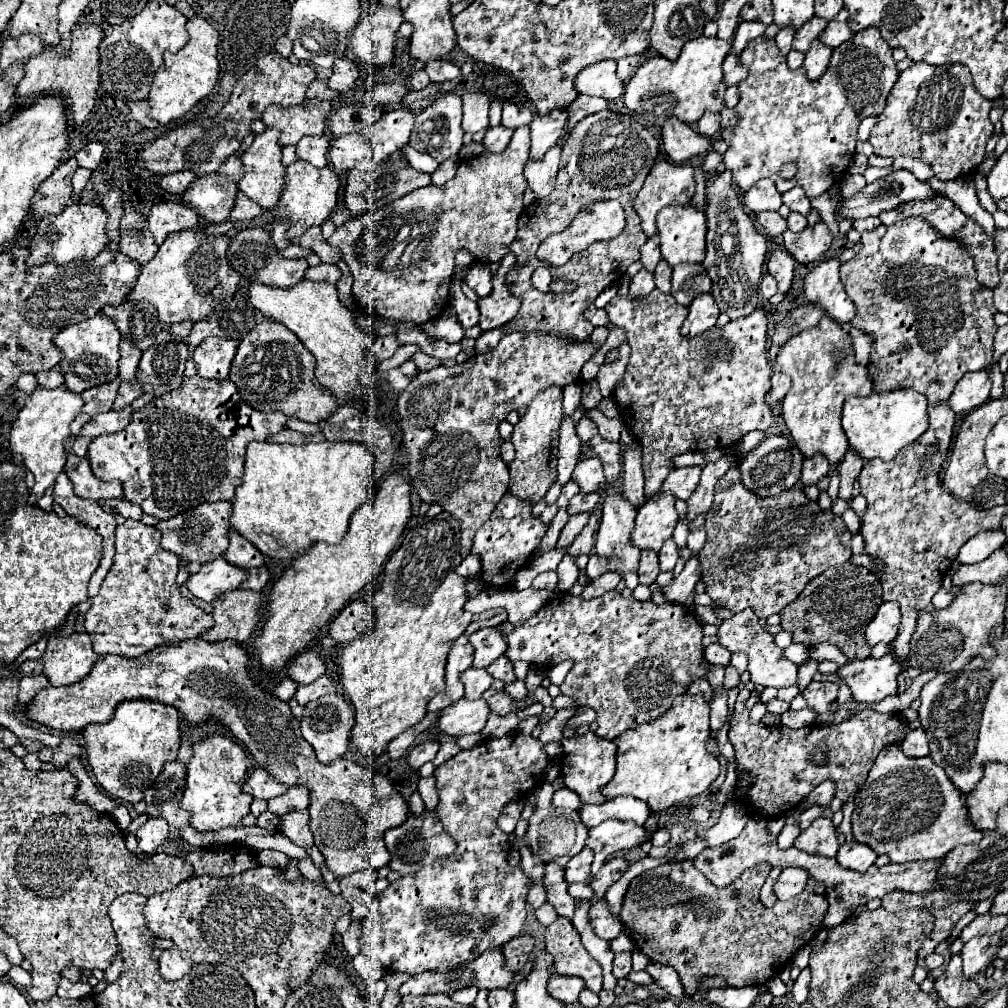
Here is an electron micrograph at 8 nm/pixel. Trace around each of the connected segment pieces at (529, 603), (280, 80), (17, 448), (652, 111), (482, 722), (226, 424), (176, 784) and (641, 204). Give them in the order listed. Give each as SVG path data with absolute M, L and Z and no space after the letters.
M484 588L480 596L470 598L464 604L464 610L478 614L491 608L506 608L508 610L508 620L510 624L522 624L524 620L530 620L536 610L540 610L546 600L550 598L548 590L502 590L502 588Z
M268 52L264 58L256 62L234 86L234 92L226 106L212 120L196 120L184 126L178 126L166 134L162 134L154 144L144 148L142 160L144 166L154 174L172 174L180 170L192 170L196 176L218 172L224 160L238 152L244 136L250 132L252 120L260 118L264 108L270 104L290 106L300 104L306 98L306 90L310 82L316 78L316 70L312 66L292 64L288 58L276 56L276 52Z
M36 386L36 390L26 398L24 408L18 412L18 418L12 424L10 444L12 444L12 450L22 456L24 466L36 478L36 484L30 494L32 504L44 496L46 488L54 486L56 476L64 470L64 464L66 464L64 442L70 436L70 424L82 412L82 406L84 406L82 396L68 392L68 388L64 386L54 388L54 390Z
M700 36L684 44L680 58L674 62L662 56L646 60L624 88L624 106L630 112L656 122L658 126L672 116L686 124L694 124L706 110L720 112L724 108L724 92L728 88L722 82L722 62L730 48L730 40Z
M458 700L456 704L448 706L448 710L442 710L442 716L438 720L438 730L442 730L448 736L464 736L480 732L486 726L490 708L488 704L478 700Z
M188 358L180 388L150 400L142 410L134 412L132 422L124 430L94 438L90 444L88 460L92 462L92 470L100 480L120 480L124 484L124 498L128 502L134 502L146 514L154 514L164 520L202 502L232 500L236 486L242 484L244 452L248 442L266 440L272 434L284 430L286 418L288 416L280 412L264 414L244 404L232 380L214 382L200 378L192 358Z
M180 760L164 764L164 770L156 778L146 792L144 792L144 802L148 806L148 816L162 816L168 820L170 826L174 828L186 828L190 812L180 808L180 798L182 798L182 788L184 788L184 776L186 776L186 764Z
M664 158L656 160L650 174L646 176L646 182L644 182L642 190L638 192L638 196L634 200L634 210L642 218L642 230L648 236L654 236L656 234L656 214L664 206L686 204L686 202L690 202L692 196L694 196L694 168L690 164L672 164Z

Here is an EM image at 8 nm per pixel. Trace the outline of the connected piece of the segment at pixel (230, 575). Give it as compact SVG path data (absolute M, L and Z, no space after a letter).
M220 556L212 562L204 564L198 574L192 574L188 578L186 586L188 586L190 594L212 604L212 600L216 600L216 596L236 590L246 578L248 578L248 572L244 568L236 568L234 564L228 564Z

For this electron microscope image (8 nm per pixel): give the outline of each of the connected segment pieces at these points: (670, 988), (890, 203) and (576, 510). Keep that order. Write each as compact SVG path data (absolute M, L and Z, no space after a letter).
M650 962L650 964L646 966L646 972L654 978L654 982L658 982L658 986L660 986L664 992L668 992L670 996L674 996L674 998L678 998L678 1000L684 998L684 986L682 986L682 982L680 982L680 978L678 978L676 968L666 966L666 964Z
M894 170L884 180L876 180L866 184L852 198L844 200L842 206L836 208L836 216L846 220L860 220L870 216L880 216L886 210L892 210L910 200L924 200L928 196L936 196L936 192L916 180L916 176L908 170Z
M576 494L568 506L566 506L566 512L568 516L574 516L574 514L582 514L582 512L592 512L598 504L598 494Z

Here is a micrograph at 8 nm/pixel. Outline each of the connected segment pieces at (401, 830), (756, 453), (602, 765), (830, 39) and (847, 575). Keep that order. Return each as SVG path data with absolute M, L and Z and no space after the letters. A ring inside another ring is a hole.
M410 812L408 820L402 824L402 826L396 826L396 828L390 828L384 836L386 840L386 848L392 856L390 860L390 868L400 872L402 876L406 874L414 874L418 872L424 864L432 864L434 860L442 858L442 856L448 856L456 850L456 842L448 836L448 832L444 832L440 820L438 820L438 814L436 812L424 812L422 816L416 816Z
M768 436L760 442L758 448L754 448L752 452L748 452L744 456L744 460L740 462L740 478L742 478L742 484L744 488L748 488L750 492L754 492L756 496L760 498L766 498L766 496L778 496L780 492L792 488L794 484L800 482L800 470L802 470L802 462L804 462L804 456L802 452L784 436ZM766 448L770 448L770 470L766 474ZM790 464L790 466L788 466ZM792 468L792 470L788 470Z
M586 732L574 738L562 738L562 756L560 756L560 774L566 788L574 790L584 804L602 804L602 786L612 780L616 772L616 744L610 740L596 738L594 732Z
M842 8L840 14L832 22L828 22L826 30L820 34L820 40L824 40L826 46L836 48L850 38L852 38L852 30L848 28L848 10Z
M846 562L840 568L830 568L828 572L822 572L820 576L810 580L806 588L800 592L800 596L792 604L780 610L780 626L792 634L792 642L804 644L808 650L820 642L830 642L838 646L848 660L864 660L870 656L870 650L872 650L872 646L866 642L864 628L866 624L870 624L872 616L876 616L876 608L880 608L880 604L882 604L882 588L880 588L878 576L866 570L864 566Z

